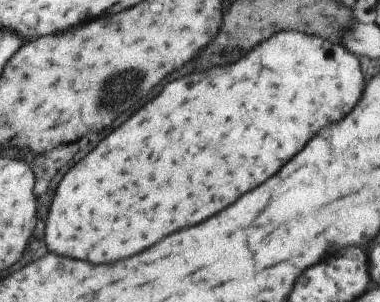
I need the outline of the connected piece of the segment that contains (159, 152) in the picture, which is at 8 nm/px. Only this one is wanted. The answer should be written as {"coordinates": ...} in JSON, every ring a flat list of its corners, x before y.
{"coordinates":[[296,30,273,33,258,43,254,49,250,49,244,57,240,57,238,61,230,65,212,67,212,69,198,71,198,73,166,83,156,97,152,97,144,107,140,107,134,115,130,115,120,127,110,131,84,159,80,159,60,179,54,191,54,199,50,203,48,215,46,215,46,225,44,225,44,241,46,241,48,251,64,255,64,257,72,257,72,259,84,259,90,263,112,263,112,261,118,261,118,259,124,259,124,257,130,257,134,253,148,249,150,245,154,245,156,241,160,241,162,237,178,229,184,229,184,227,190,227,208,219,212,213,222,211,224,207,230,205,230,201,234,203,242,193,258,187,270,175,274,175,290,157,294,157,310,141,312,135,316,135,330,121,332,123,340,121,346,113,350,113,362,95,362,85,364,85,364,77,360,73,356,55,350,53,338,42,331,42,320,36,311,36]]}

